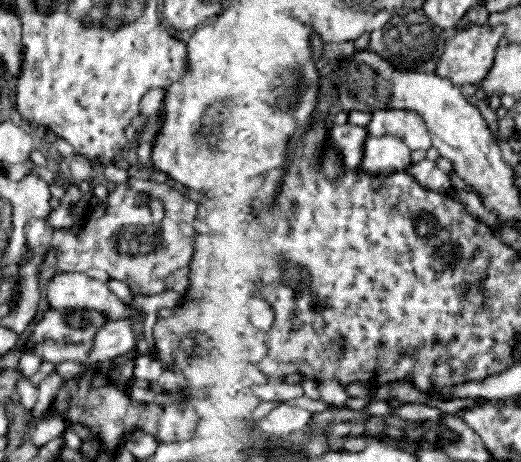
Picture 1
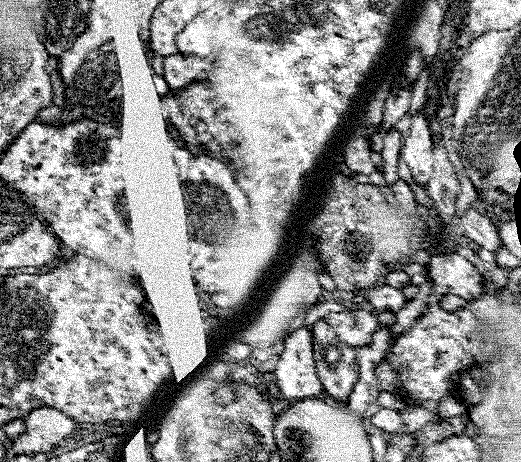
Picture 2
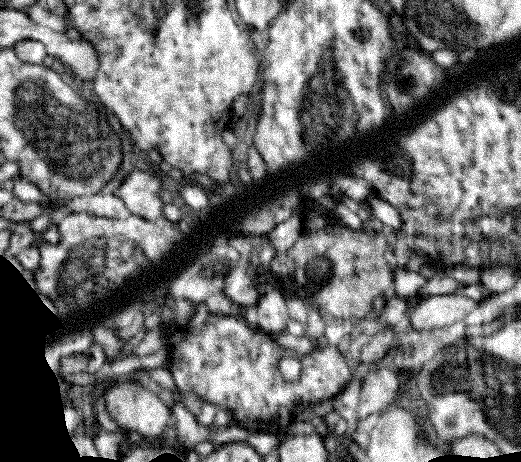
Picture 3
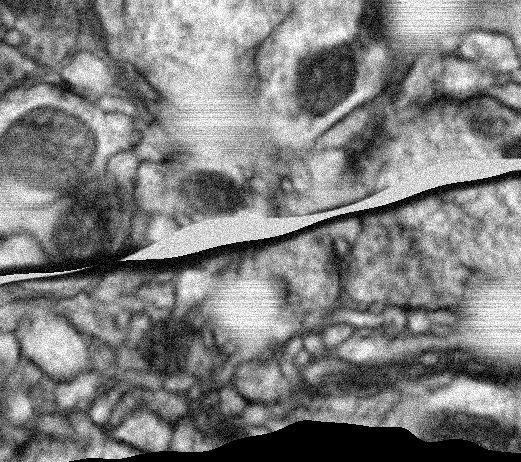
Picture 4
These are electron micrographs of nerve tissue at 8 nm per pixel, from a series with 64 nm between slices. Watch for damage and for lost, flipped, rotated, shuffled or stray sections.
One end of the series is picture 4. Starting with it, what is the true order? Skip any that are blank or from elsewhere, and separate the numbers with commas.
4, 1, 2, 3

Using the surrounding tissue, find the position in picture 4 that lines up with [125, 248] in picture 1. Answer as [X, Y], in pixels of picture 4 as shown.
[212, 197]

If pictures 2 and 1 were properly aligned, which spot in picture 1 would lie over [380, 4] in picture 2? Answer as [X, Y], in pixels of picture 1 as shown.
[459, 302]

